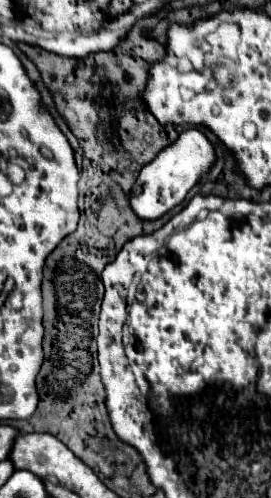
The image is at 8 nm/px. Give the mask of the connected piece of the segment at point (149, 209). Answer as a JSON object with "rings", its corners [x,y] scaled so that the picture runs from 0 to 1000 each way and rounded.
{"rings":[[[731,259],[679,263],[568,323],[554,323],[546,331],[531,331],[517,339],[509,359],[487,376],[487,392],[480,392],[487,424],[502,428],[502,436],[517,436],[531,444],[568,444],[568,440],[598,436],[613,424],[627,424],[635,416],[672,408],[686,388],[731,367],[745,347],[760,347],[782,327],[790,327],[790,299],[782,299],[775,283],[760,279],[760,271],[738,267]]]}

